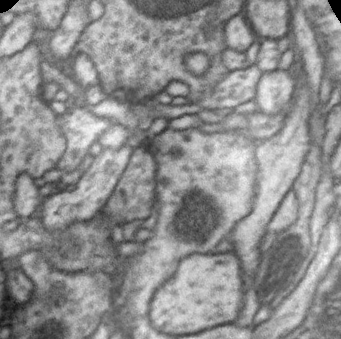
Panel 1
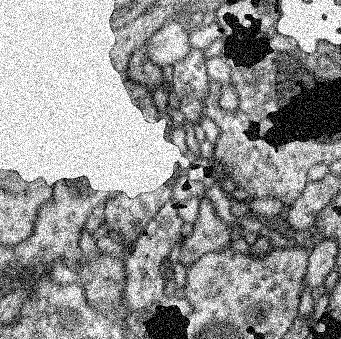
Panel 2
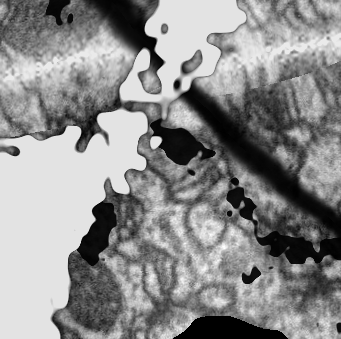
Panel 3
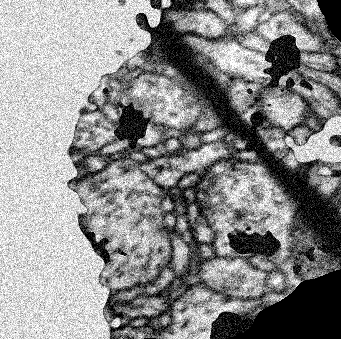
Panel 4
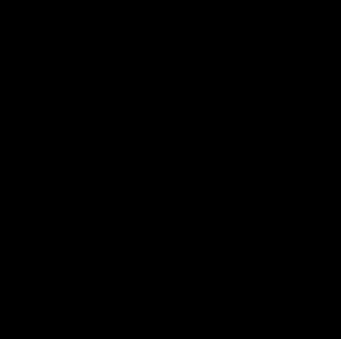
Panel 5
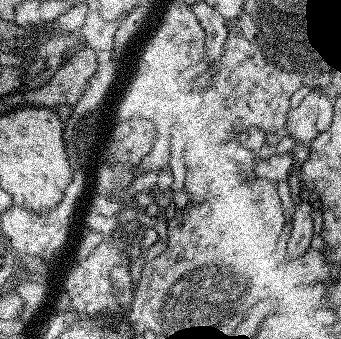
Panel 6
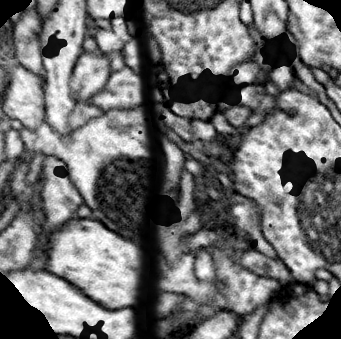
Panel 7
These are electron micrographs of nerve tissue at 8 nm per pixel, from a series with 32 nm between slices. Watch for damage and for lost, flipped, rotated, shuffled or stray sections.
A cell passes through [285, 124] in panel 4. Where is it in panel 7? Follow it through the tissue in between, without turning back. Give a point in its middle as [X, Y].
[91, 74]

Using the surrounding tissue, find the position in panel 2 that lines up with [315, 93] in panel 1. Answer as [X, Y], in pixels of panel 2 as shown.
[153, 5]

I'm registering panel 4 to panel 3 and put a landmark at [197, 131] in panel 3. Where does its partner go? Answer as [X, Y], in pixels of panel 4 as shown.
[171, 76]

